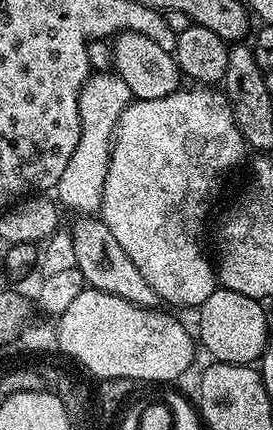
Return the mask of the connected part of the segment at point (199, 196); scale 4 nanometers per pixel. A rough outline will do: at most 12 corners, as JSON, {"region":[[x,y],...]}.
{"region":[[216,87],[133,100],[98,213],[161,302],[218,288],[200,236],[250,150]]}

